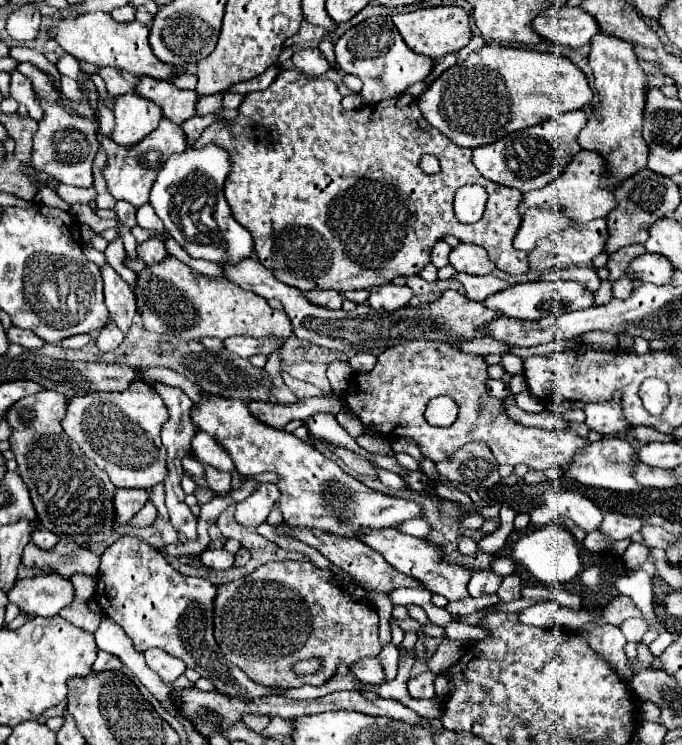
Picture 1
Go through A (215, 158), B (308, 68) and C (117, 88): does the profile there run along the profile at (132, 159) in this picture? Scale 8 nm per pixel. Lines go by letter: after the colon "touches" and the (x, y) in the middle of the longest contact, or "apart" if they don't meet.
A: touches (160, 171)
B: apart
C: apart

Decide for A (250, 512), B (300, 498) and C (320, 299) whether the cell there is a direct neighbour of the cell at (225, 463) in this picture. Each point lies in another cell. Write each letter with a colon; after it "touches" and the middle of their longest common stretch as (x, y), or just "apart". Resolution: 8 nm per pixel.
A: apart
B: touches (220, 444)
C: apart

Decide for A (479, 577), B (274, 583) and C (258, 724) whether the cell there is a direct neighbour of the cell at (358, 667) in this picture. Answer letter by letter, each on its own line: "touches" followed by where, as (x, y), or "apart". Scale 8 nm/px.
A: apart
B: touches (360, 658)
C: apart

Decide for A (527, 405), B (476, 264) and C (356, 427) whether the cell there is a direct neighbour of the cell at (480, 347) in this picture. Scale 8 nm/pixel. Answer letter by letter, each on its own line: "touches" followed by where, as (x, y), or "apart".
A: apart
B: apart
C: apart

